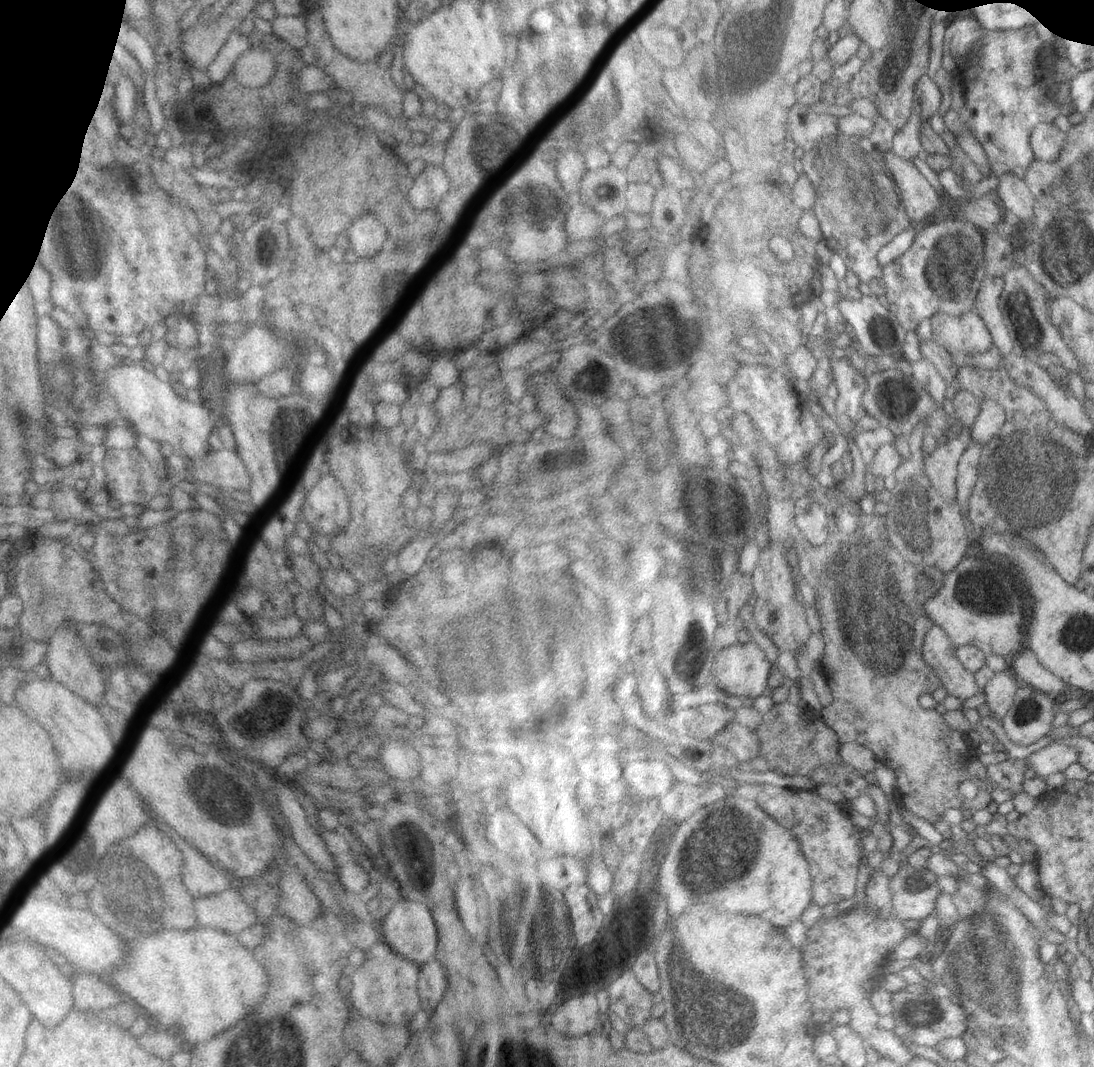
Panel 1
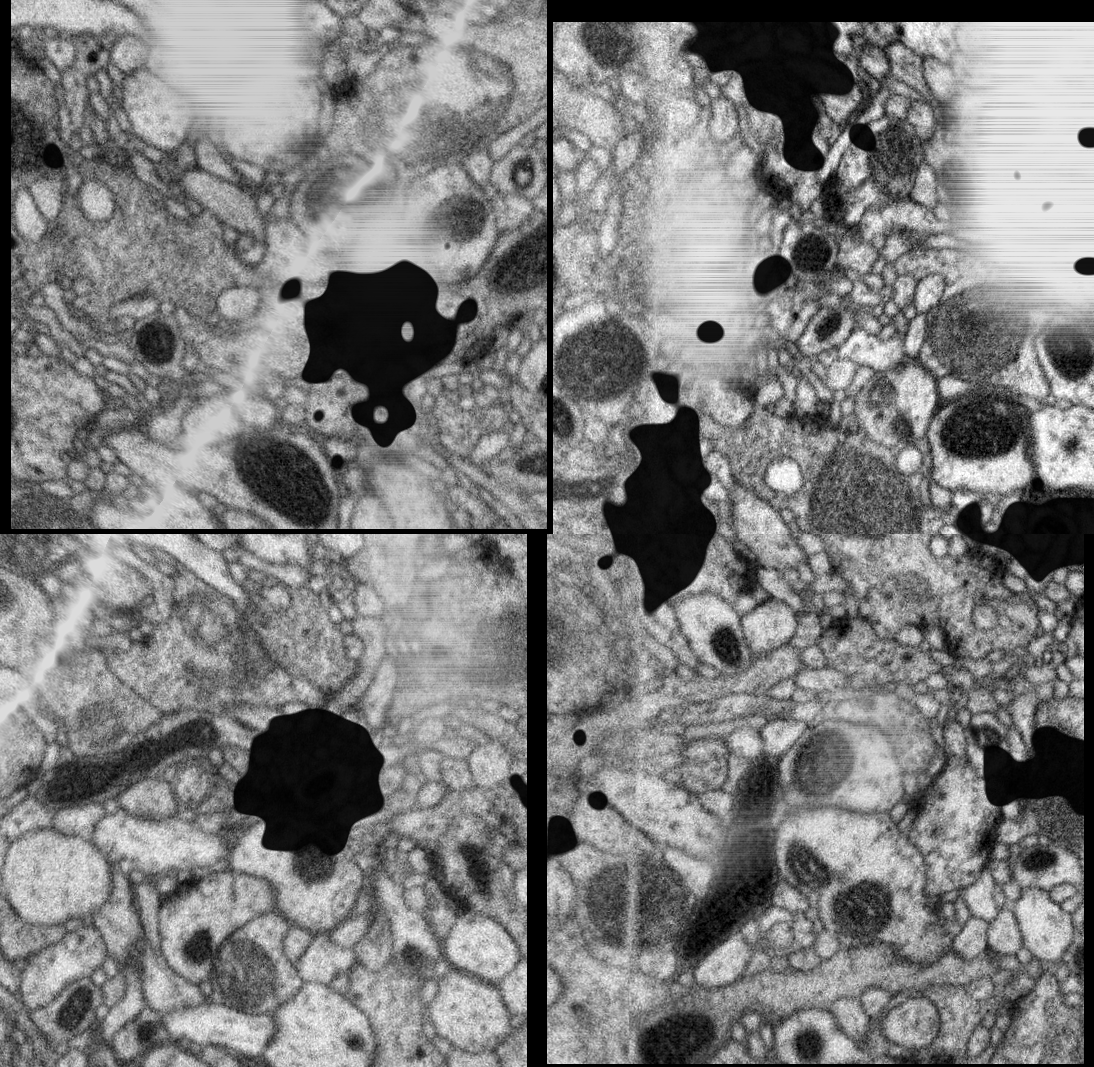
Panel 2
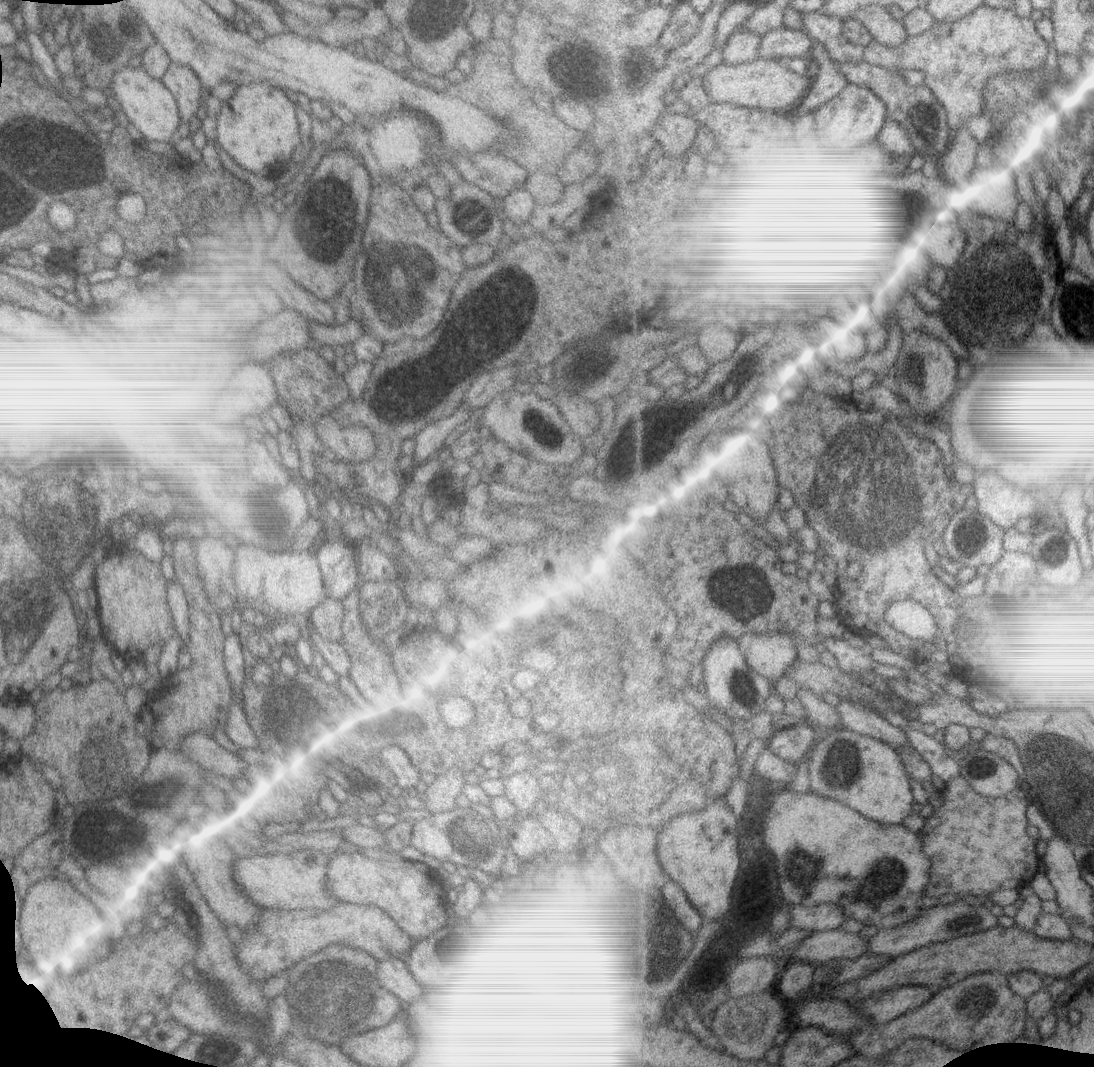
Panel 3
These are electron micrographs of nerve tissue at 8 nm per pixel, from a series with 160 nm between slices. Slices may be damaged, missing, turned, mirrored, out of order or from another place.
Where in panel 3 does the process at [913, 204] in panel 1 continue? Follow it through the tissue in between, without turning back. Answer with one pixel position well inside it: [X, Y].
[763, 83]

